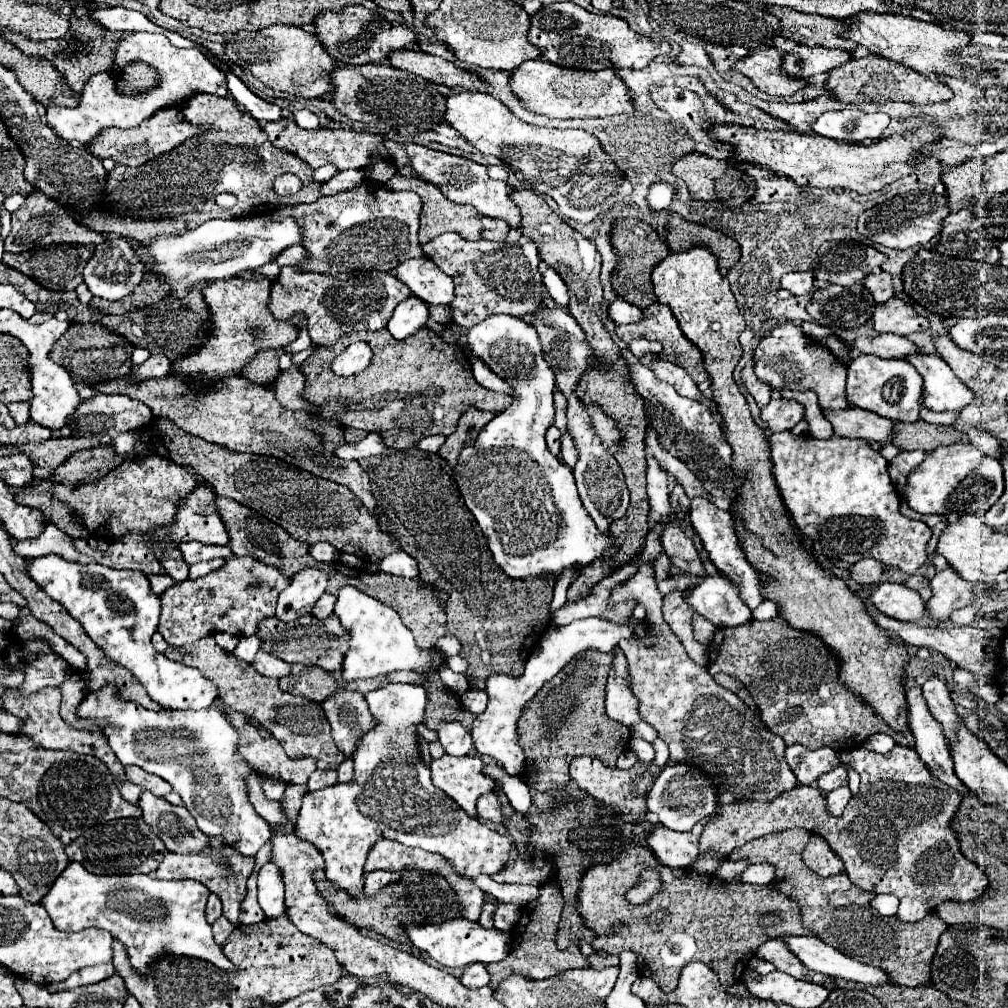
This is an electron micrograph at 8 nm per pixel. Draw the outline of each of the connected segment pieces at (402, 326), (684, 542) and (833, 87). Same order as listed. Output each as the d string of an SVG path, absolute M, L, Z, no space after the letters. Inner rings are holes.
M411 295L405 301L401 301L401 305L397 305L393 317L387 323L387 329L395 339L407 339L413 333L417 333L417 329L423 329L427 319L429 305L425 305L425 301L421 301L419 297Z
M667 523L661 531L661 545L675 569L689 575L703 575L703 565L697 555L697 549L681 527Z
M867 55L863 59L849 59L845 65L831 69L827 77L827 89L835 93L839 101L845 103L885 103L885 101L907 101L915 105L941 103L953 97L953 91L937 79L929 79L915 69L909 69L897 61L889 61L885 57Z

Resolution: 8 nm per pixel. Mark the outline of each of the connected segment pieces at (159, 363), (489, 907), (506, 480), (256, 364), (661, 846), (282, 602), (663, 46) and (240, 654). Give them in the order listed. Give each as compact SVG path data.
M161 353L151 355L143 365L133 367L131 369L131 383L141 383L143 379L151 379L151 377L167 377L169 375L169 359Z
M485 897L485 907L483 907L483 913L481 913L481 919L479 919L481 927L493 929L493 909L495 909L495 905L491 903L491 897Z
M491 315L479 325L467 331L467 345L473 355L483 359L497 375L501 375L509 387L513 387L513 403L495 415L485 429L479 433L479 449L469 445L461 451L455 465L455 481L463 495L465 505L475 515L483 535L487 537L489 549L495 563L509 575L517 579L551 579L557 581L563 571L579 571L591 565L595 559L601 559L603 553L613 547L615 539L609 533L601 533L585 511L573 471L565 467L545 445L545 433L555 421L553 411L553 389L555 389L555 371L545 361L541 341L537 331L531 329L523 319L511 315Z
M263 349L259 355L241 371L249 381L269 385L279 375L279 357L283 349Z
M705 817L688 832L671 831L663 825L655 825L655 829L647 837L647 843L663 865L693 867L693 861L697 861L699 855L697 851L699 836L709 819L713 817Z
M305 567L297 573L289 587L281 591L277 603L277 619L281 621L295 621L309 613L317 599L325 593L327 587L327 573L317 567Z
M553 3L545 5L531 19L529 41L541 49L541 55L561 67L571 69L643 69L657 57L671 53L671 45L661 39L651 39L635 33L623 17L617 15L595 15L575 3Z
M253 635L253 637L241 637L239 643L237 643L237 649L233 651L233 655L239 661L253 663L253 657L257 655L257 651L261 651L261 639L257 635Z

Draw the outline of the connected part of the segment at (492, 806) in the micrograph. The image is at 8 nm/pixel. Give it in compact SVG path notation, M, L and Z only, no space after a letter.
M487 793L485 797L481 797L477 801L477 813L479 817L485 817L485 819L491 819L495 823L501 823L503 821L503 815L501 815L501 805L499 805L499 799L495 793Z

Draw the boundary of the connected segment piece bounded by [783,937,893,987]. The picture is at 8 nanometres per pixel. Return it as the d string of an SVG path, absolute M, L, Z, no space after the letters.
M783 937L783 941L789 945L789 949L801 959L805 967L809 967L815 973L823 973L827 977L841 977L845 981L857 981L869 987L879 985L891 985L887 973L875 967L867 967L835 947L823 943L819 937Z

